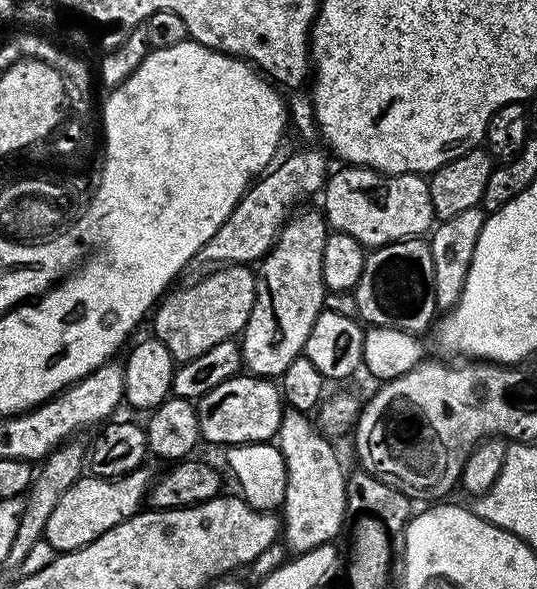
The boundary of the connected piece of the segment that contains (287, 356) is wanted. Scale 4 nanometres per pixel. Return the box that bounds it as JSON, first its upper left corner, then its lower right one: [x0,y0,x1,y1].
[238,210,330,377]

